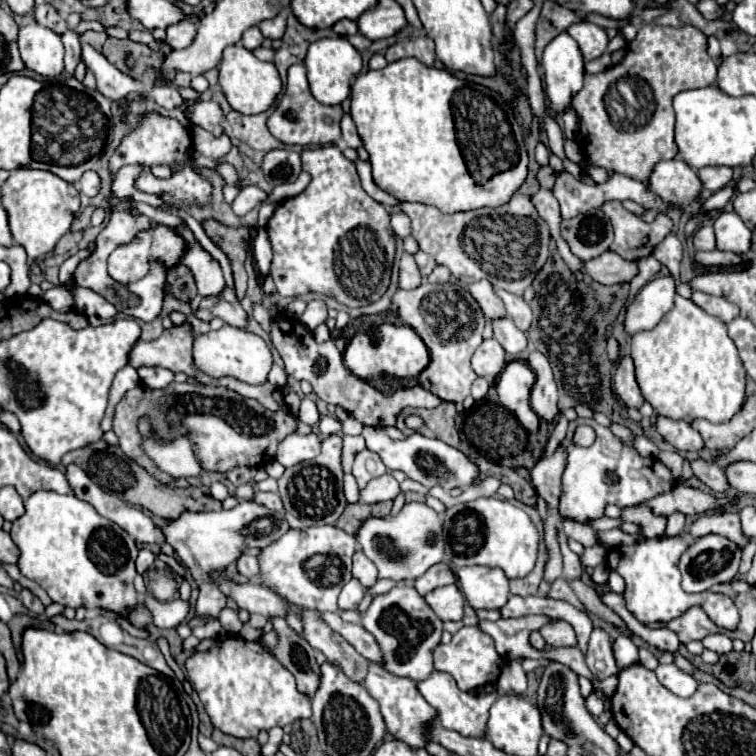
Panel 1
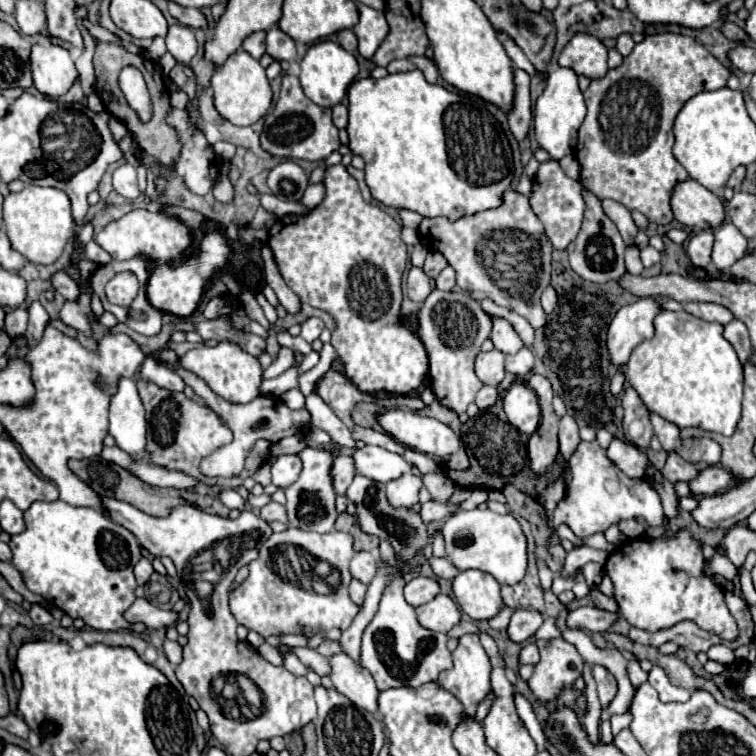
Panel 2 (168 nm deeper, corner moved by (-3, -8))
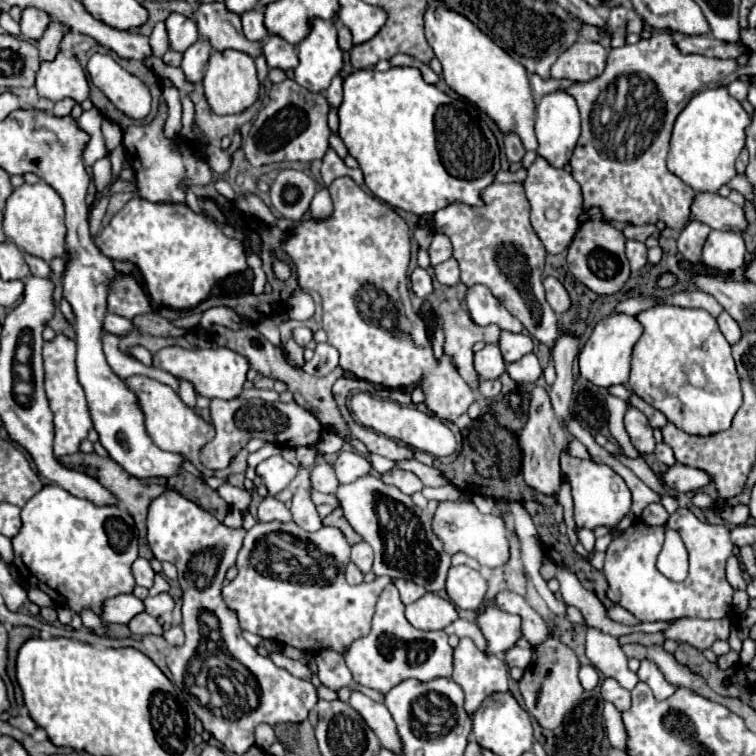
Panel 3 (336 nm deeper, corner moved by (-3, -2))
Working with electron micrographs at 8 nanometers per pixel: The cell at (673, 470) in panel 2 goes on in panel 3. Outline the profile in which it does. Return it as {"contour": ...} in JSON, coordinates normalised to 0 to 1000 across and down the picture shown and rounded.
{"contour":[[[870,586],[865,602],[868,602],[870,610],[876,610],[876,612],[884,615],[884,618],[889,618],[889,615],[894,612],[894,607],[892,607],[892,602],[889,602],[889,594],[886,594],[881,586]]]}

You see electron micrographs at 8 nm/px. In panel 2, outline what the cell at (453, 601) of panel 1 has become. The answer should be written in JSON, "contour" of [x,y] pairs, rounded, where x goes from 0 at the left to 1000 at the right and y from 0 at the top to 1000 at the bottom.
{"contour":[[[579,787],[569,798],[550,803],[550,813],[561,829],[582,837],[593,837],[608,821],[608,806],[593,787]]]}

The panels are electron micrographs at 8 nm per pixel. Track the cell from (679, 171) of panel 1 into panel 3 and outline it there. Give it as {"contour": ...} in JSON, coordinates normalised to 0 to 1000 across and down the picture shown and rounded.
{"contour":[[[923,255],[915,269],[915,284],[947,306],[981,308],[989,303],[984,276],[947,255]]]}

